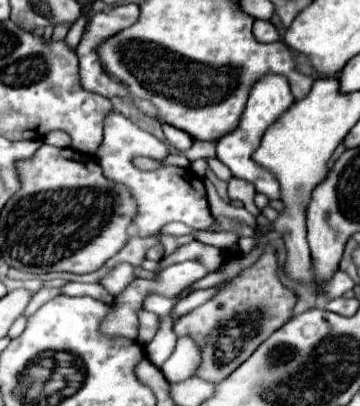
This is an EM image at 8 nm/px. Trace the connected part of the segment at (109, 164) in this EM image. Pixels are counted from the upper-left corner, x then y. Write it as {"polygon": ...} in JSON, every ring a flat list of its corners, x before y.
{"polygon":[[111,111,105,119,103,143,94,157,97,157,100,167,103,167,103,173,107,179,127,185,133,197,137,199,139,209,137,209,133,223,137,225,141,237,157,235,163,229,163,225,171,221,181,221,193,229,213,229,215,219,209,211,205,185,203,185,203,179,195,171,191,171,189,167,181,169,181,167,171,167,171,165,157,167,153,171,143,171,133,165,135,157,151,157,155,161,163,161,167,155,169,155,169,149,163,141,139,129,121,113]]}

